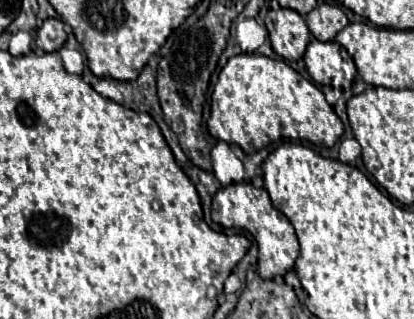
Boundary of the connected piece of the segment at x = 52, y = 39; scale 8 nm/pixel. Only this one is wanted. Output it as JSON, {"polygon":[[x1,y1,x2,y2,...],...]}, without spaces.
{"polygon":[[51,18,51,20,45,20,43,26,37,30,35,44,45,52,57,52,65,44,65,40,67,40,67,32,65,32,63,20]]}

